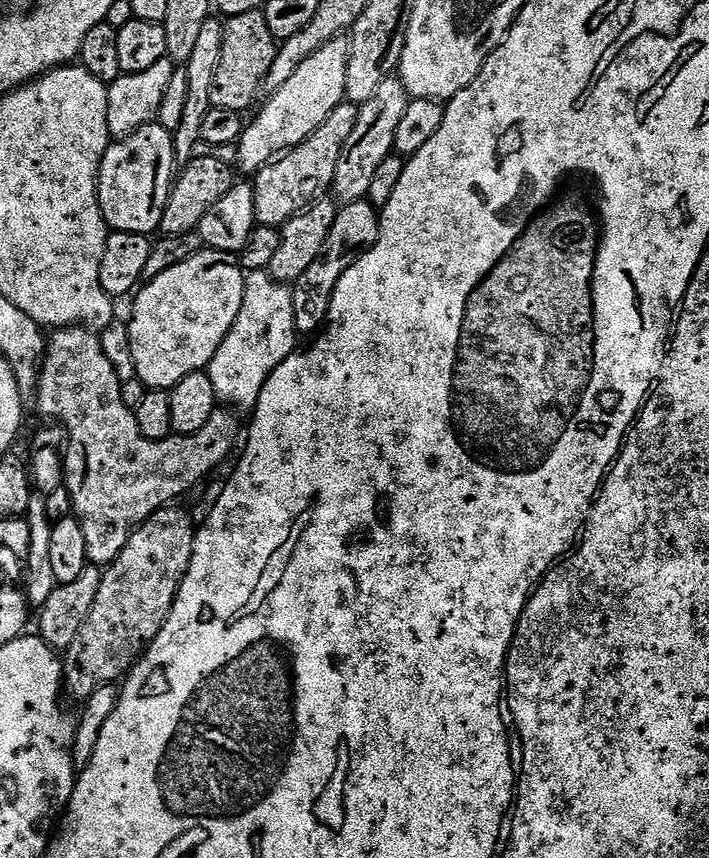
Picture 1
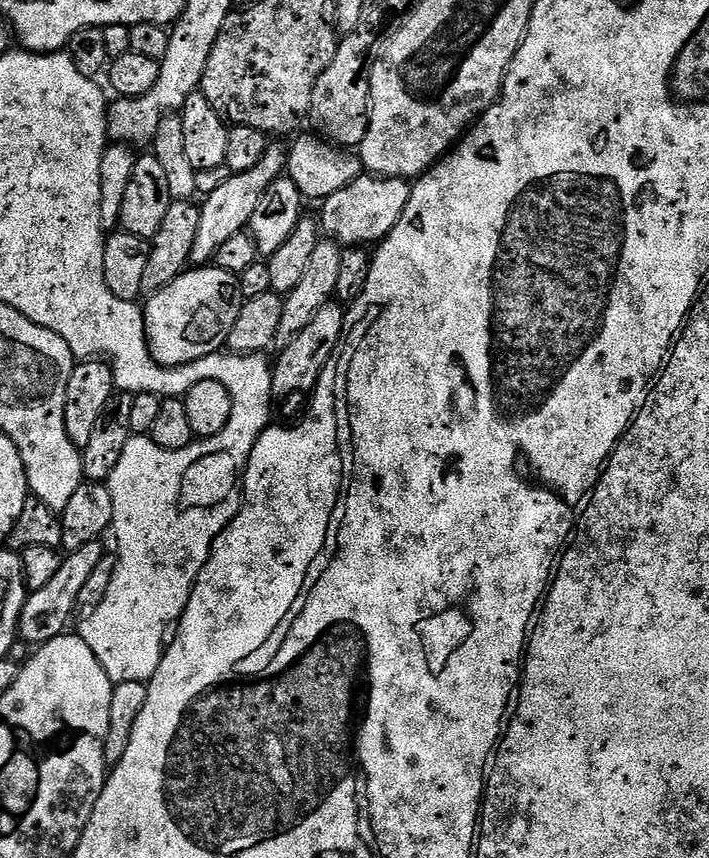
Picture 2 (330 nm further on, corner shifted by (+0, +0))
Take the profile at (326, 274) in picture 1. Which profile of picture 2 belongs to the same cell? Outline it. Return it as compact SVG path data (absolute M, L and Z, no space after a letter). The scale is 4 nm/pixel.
M329 302L322 306L318 314L314 314L306 330L283 345L280 357L275 357L272 365L272 398L275 411L279 415L281 412L288 419L285 421L295 421L305 411L306 401L316 391L316 383L320 380L326 362L330 362L330 358L336 353L336 347L340 345L345 311L345 305L339 302Z

